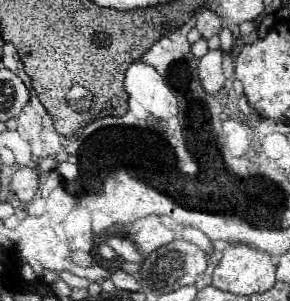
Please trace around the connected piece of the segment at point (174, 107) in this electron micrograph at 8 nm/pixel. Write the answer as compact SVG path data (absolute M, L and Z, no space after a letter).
M134 61L126 71L126 91L132 99L140 101L142 107L156 119L168 121L178 113L178 99L162 79L162 75L144 61Z

